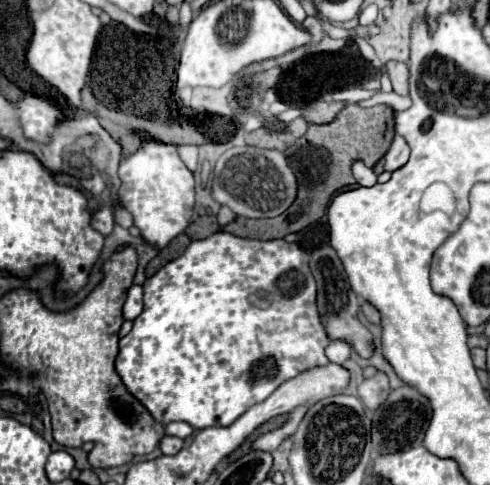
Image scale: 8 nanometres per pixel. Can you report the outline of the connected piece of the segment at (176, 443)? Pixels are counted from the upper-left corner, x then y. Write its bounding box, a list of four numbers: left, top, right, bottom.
[160,435,184,455]

